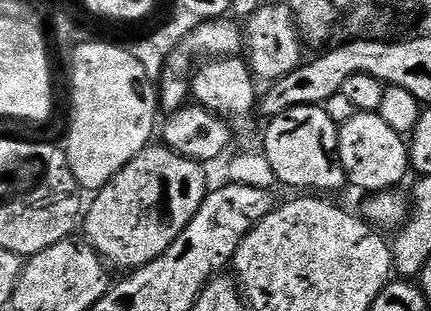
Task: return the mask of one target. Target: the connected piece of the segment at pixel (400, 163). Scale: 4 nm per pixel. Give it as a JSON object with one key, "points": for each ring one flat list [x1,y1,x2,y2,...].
{"points":[[359,111,352,121,338,129,338,160,346,174,347,184,359,187,365,193,377,193,397,188,398,182,411,170,410,149,407,140,396,133,373,111]]}

